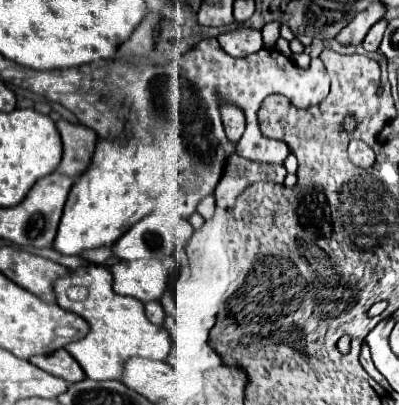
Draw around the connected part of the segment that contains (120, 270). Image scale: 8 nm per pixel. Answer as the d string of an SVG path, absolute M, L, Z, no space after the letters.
M119 261L109 267L113 275L113 291L129 295L141 303L159 301L167 287L167 269L161 261Z

